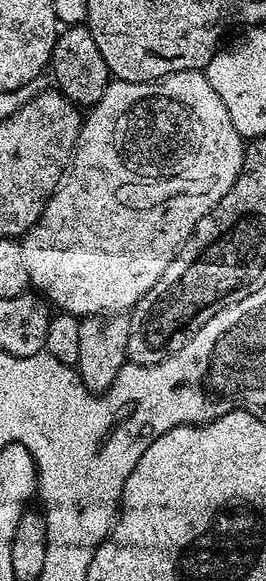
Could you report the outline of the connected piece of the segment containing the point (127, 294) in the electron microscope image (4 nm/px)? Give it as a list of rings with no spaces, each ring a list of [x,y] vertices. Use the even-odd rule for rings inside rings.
[[[176,71],[165,79],[152,83],[111,82],[106,88],[104,97],[100,97],[96,106],[89,108],[88,114],[82,120],[82,130],[78,133],[78,143],[74,146],[74,157],[70,161],[68,174],[54,192],[54,196],[42,208],[38,220],[31,225],[25,235],[21,236],[24,266],[28,269],[30,287],[45,296],[55,308],[58,306],[59,312],[67,315],[85,317],[126,313],[137,308],[140,297],[144,297],[144,293],[148,293],[148,289],[152,289],[152,285],[160,281],[160,273],[168,269],[168,265],[178,255],[179,249],[189,241],[196,225],[222,200],[224,193],[232,189],[232,185],[238,180],[238,174],[242,171],[245,156],[242,135],[236,133],[236,125],[232,125],[232,117],[228,117],[228,109],[224,101],[220,101],[220,93],[212,89],[208,77],[202,71]]]

